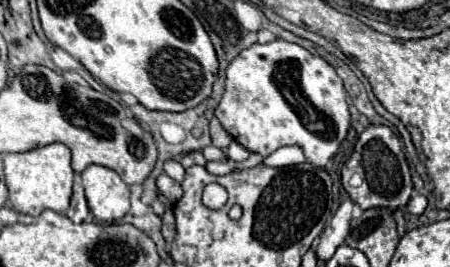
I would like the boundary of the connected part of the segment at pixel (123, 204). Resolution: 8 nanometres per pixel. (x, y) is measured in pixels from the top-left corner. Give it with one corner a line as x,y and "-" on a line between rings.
93,164
81,178
89,210
99,222
115,222
129,212
129,186
117,172

